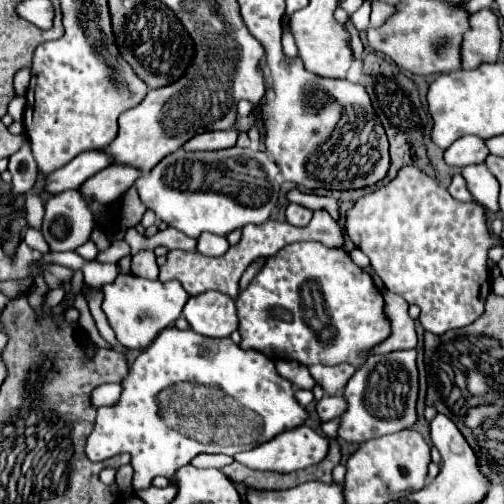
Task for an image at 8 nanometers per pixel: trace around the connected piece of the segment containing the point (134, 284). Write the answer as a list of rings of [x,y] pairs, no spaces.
[[[118,276],[112,284],[104,284],[104,312],[112,330],[116,332],[118,342],[124,348],[144,350],[152,344],[160,330],[172,326],[180,316],[182,308],[188,302],[188,292],[182,288],[180,282],[160,282],[160,280],[146,280],[140,276]]]

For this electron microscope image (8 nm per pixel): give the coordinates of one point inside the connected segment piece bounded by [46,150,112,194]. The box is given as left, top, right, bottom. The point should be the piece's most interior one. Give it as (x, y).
(73, 175)

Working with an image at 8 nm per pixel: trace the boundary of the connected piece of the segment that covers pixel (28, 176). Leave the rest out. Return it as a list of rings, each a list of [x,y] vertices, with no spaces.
[[[26,142],[20,146],[16,154],[8,158],[8,170],[12,174],[12,192],[24,194],[34,186],[34,180],[38,176],[38,166],[32,154],[26,150]]]

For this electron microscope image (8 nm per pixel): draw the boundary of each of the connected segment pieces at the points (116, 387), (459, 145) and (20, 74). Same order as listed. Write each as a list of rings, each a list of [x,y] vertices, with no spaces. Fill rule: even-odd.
[[[104,384],[104,386],[98,386],[94,392],[92,392],[92,404],[96,406],[112,406],[116,404],[116,400],[120,400],[120,384]]]
[[[462,136],[456,140],[446,152],[444,158],[450,166],[470,166],[470,164],[482,164],[488,156],[488,148],[480,136]]]
[[[20,68],[14,76],[14,90],[16,94],[24,96],[26,90],[28,90],[28,82],[30,82],[30,70],[28,68]]]

